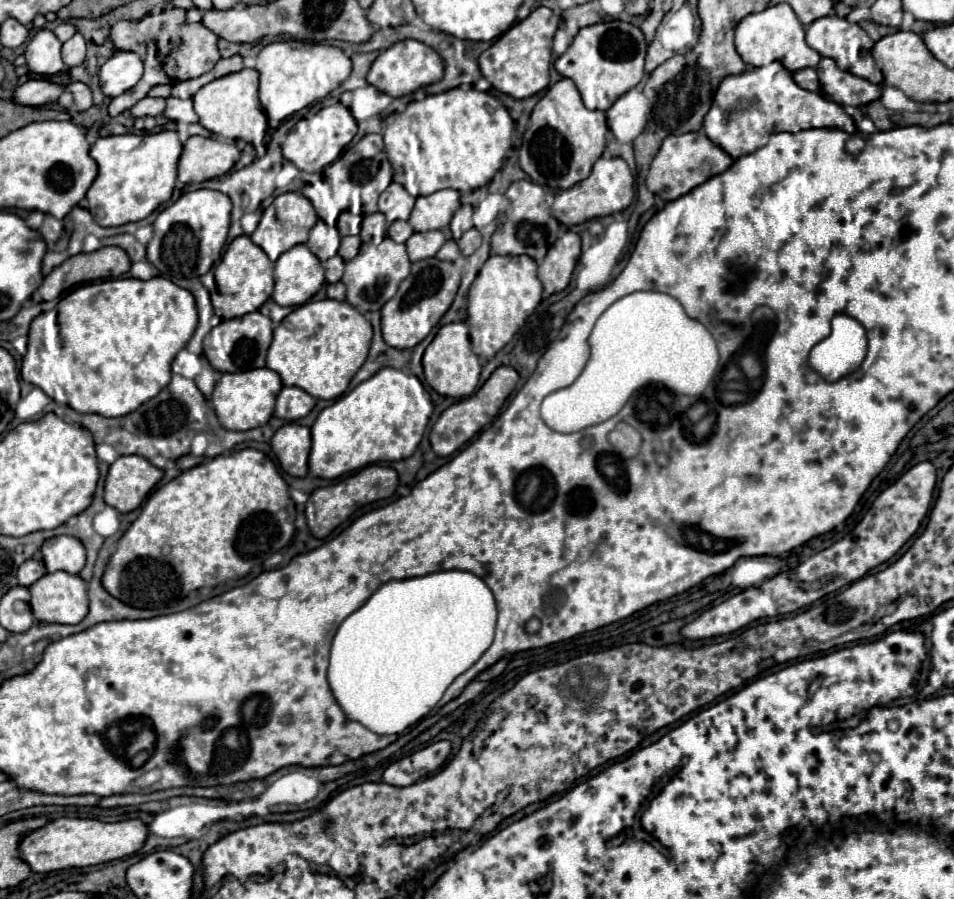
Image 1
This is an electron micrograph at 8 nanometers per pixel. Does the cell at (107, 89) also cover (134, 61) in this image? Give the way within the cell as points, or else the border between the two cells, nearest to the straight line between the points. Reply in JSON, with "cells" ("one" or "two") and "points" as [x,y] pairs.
{"cells":"one","points":[[121,76]]}

